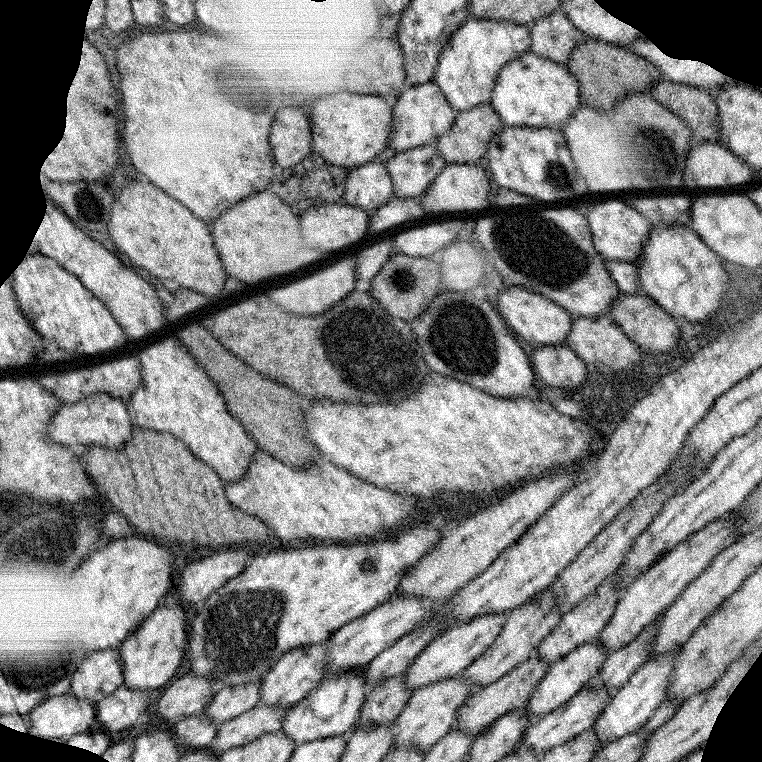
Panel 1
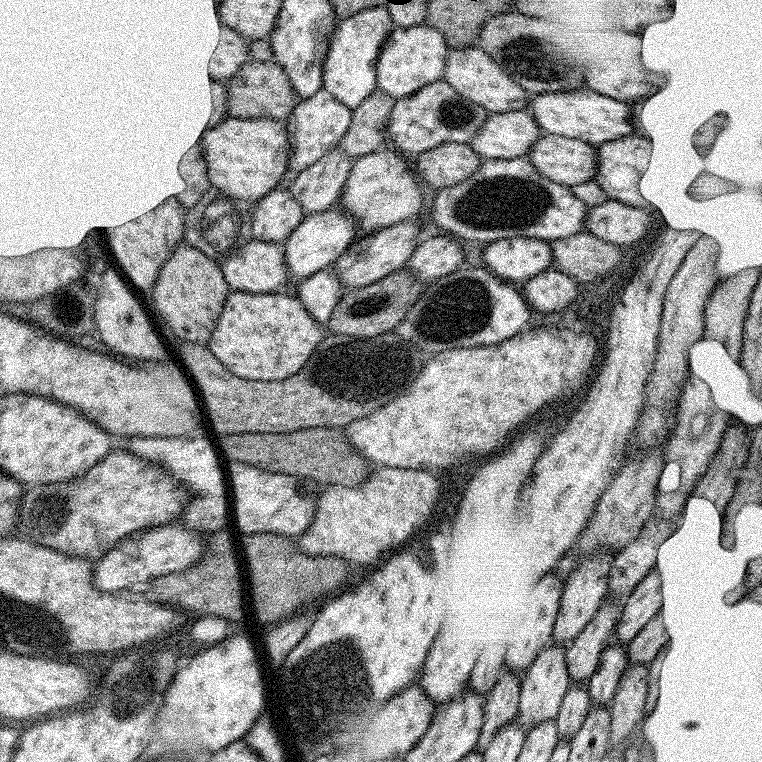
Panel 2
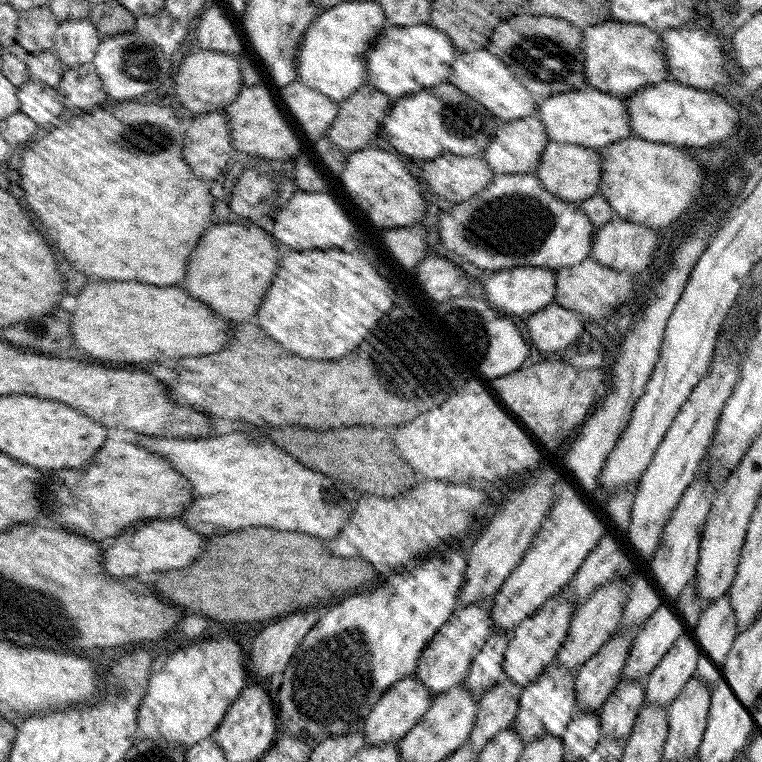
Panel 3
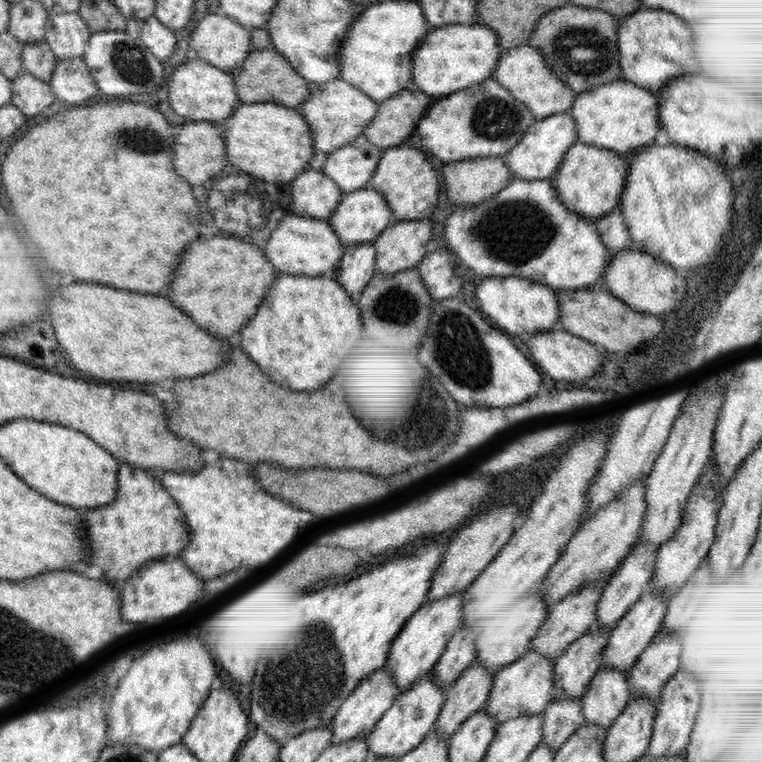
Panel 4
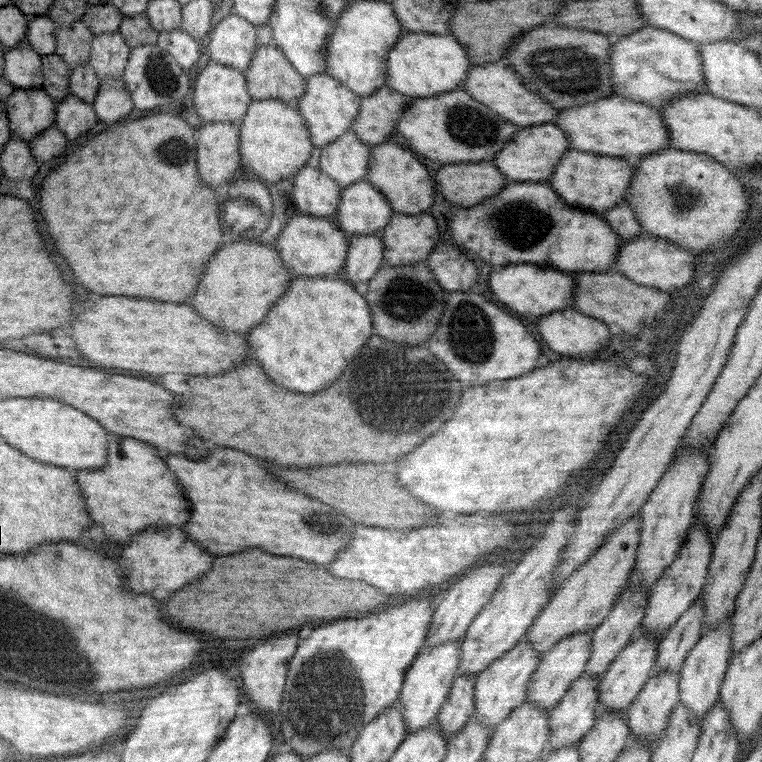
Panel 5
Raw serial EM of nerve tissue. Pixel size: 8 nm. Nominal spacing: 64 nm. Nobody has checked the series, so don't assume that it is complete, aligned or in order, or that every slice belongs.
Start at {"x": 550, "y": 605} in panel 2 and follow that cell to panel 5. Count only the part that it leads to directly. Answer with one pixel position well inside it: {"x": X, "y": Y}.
{"x": 501, "y": 688}

